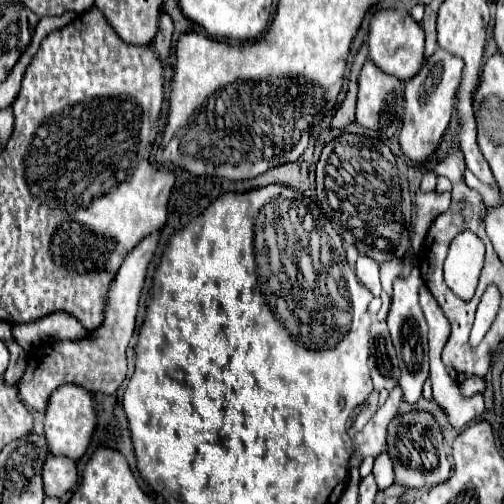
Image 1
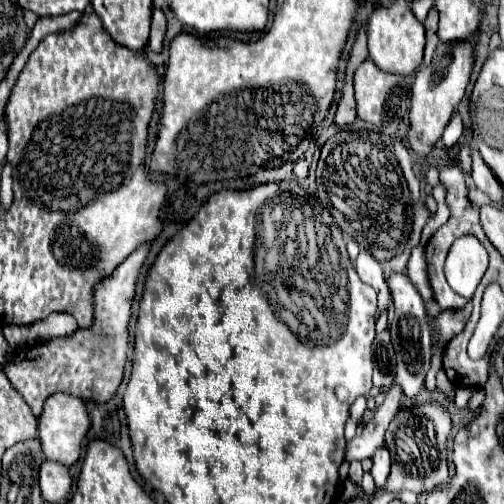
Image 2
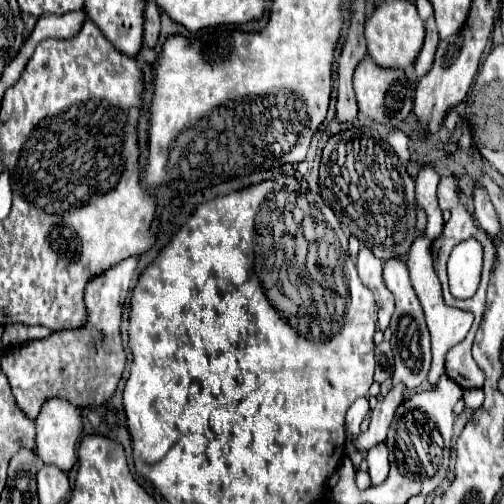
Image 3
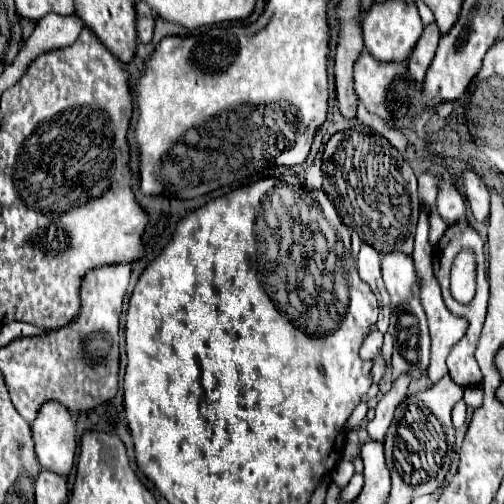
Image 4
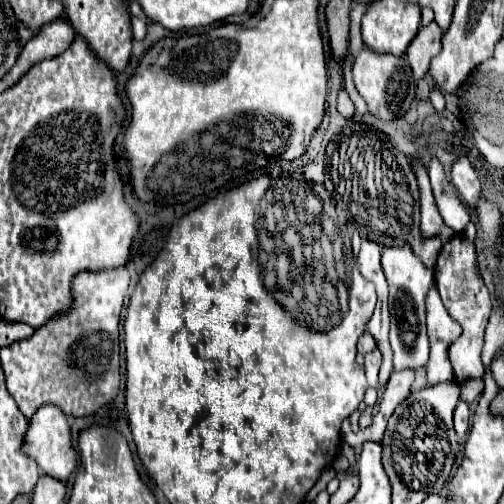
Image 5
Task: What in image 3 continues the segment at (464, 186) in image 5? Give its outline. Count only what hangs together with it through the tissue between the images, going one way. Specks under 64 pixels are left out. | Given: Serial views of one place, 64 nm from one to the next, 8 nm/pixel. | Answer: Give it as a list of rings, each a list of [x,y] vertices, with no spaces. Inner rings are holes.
[[[480,184],[474,186],[474,220],[488,232],[490,238],[496,238],[500,232],[500,222],[496,218],[494,206],[488,200],[488,192],[484,192],[484,188],[480,188]]]

